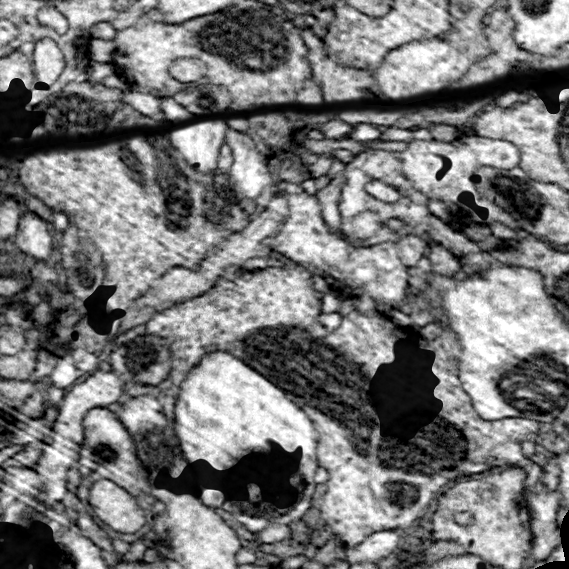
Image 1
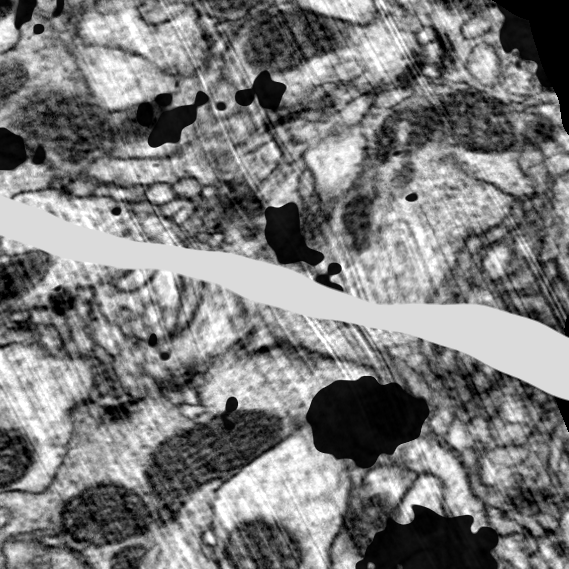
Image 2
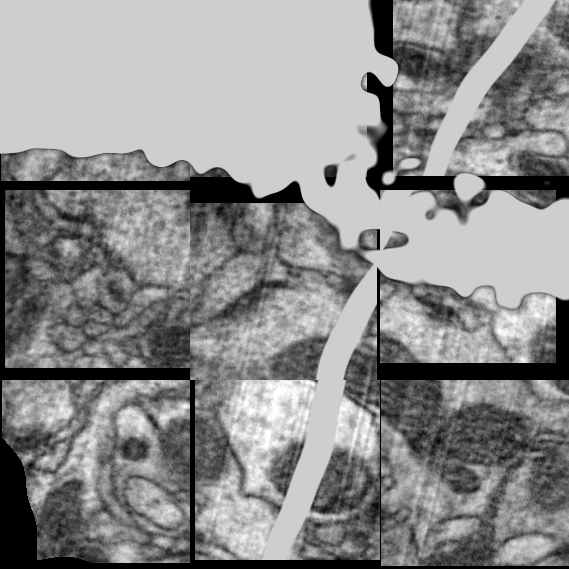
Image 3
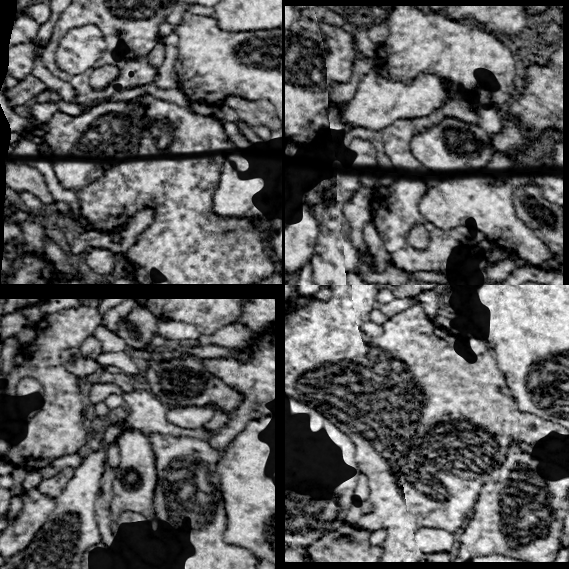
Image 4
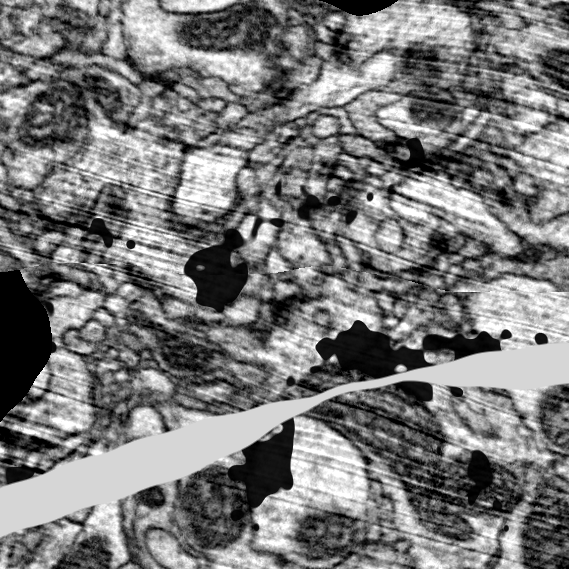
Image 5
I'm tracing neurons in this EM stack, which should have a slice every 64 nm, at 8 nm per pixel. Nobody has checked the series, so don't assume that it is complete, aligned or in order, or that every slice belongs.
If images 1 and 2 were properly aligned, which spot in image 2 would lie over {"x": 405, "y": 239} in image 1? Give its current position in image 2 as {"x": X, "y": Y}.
{"x": 114, "y": 330}

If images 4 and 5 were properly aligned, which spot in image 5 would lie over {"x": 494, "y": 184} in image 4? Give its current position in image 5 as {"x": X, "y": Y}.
{"x": 463, "y": 178}

